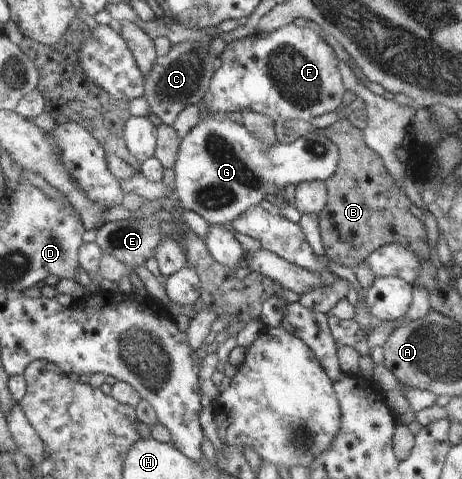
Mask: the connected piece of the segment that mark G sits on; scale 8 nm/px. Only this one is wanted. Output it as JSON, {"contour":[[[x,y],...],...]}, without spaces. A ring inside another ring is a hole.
{"contour":[[[208,114],[196,127],[188,131],[188,135],[181,139],[174,165],[174,188],[178,194],[180,206],[184,210],[192,211],[202,217],[210,225],[230,224],[250,207],[259,206],[265,195],[276,195],[288,185],[298,186],[300,183],[325,181],[336,173],[338,165],[338,147],[330,139],[313,131],[296,139],[294,143],[279,143],[272,147],[262,143],[260,137],[254,137],[242,125],[224,117],[216,119],[214,114]]]}

